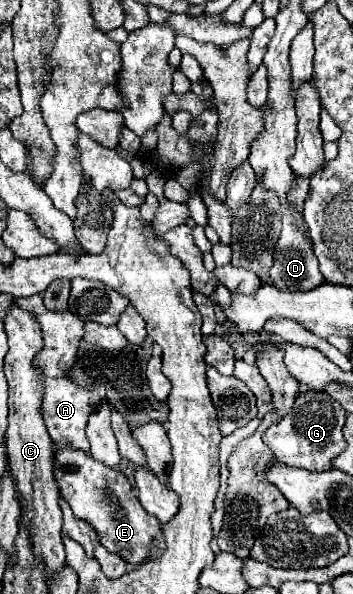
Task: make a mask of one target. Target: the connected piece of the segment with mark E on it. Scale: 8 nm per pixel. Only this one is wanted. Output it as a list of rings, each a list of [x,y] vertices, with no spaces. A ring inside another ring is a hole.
[[[63,448],[55,454],[53,474],[73,514],[81,520],[87,520],[97,530],[99,542],[109,552],[119,554],[127,564],[137,566],[147,562],[153,542],[157,542],[159,548],[165,548],[161,522],[141,508],[139,500],[133,496],[129,480],[121,470],[109,468],[81,450]]]

